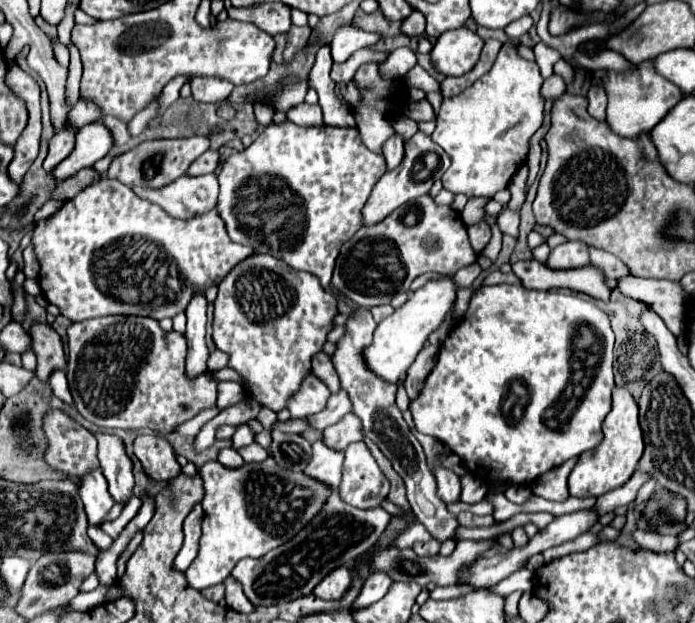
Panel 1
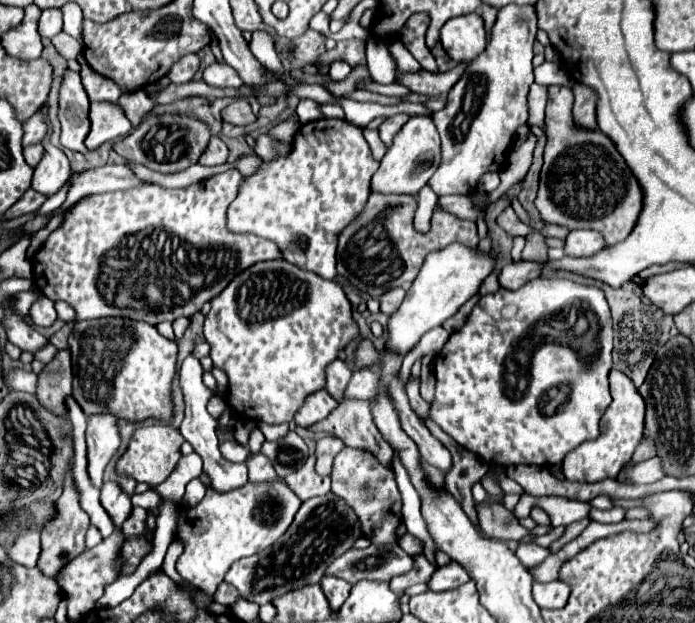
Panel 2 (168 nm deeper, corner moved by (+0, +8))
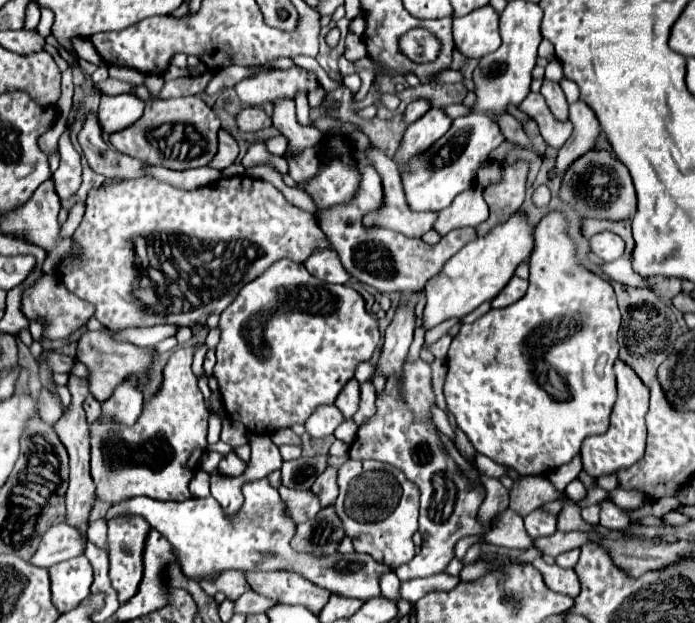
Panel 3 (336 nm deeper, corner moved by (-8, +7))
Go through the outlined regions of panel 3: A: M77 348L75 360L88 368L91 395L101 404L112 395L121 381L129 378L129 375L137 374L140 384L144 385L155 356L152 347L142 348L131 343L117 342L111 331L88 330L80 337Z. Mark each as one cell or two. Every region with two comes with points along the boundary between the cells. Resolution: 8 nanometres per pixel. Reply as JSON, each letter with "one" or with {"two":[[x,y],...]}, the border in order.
{"A":"one"}

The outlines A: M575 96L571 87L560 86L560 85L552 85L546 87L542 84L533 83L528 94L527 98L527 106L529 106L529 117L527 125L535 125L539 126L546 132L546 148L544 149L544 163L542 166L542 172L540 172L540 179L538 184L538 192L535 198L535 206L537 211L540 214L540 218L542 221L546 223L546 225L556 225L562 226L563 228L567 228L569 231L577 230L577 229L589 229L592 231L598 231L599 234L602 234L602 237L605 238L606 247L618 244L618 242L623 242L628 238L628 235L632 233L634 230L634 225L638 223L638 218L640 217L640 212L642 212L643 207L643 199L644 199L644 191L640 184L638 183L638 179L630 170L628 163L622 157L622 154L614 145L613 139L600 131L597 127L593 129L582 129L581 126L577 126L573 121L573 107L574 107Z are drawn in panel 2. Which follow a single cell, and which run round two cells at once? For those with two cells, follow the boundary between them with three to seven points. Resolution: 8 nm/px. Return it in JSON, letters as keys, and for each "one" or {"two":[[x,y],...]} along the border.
{"A":{"two":[[548,87],[546,90],[543,128]]}}

